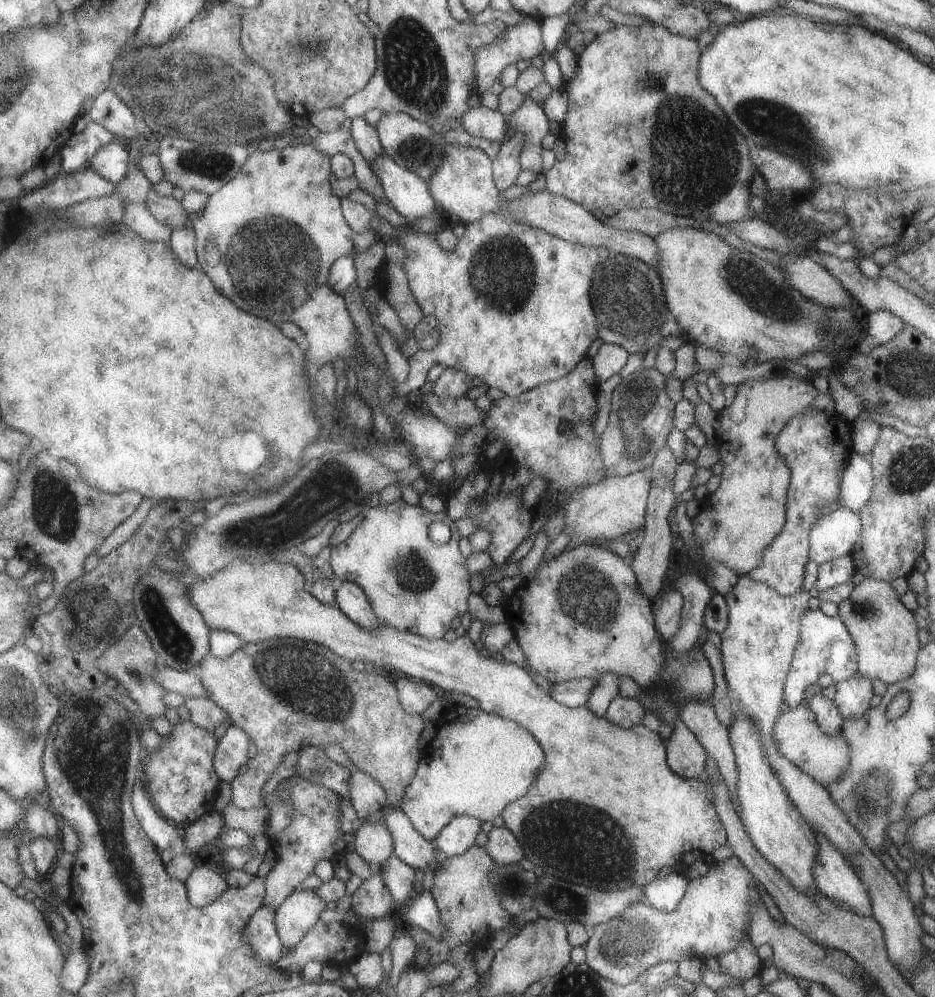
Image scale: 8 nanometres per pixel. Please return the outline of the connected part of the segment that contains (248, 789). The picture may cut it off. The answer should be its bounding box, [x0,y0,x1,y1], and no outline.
[196,638,427,810]

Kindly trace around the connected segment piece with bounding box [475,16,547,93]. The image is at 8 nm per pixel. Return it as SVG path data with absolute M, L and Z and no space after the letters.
M524 16L516 26L506 32L503 42L495 40L475 53L479 92L490 91L494 81L500 77L503 67L519 60L532 60L547 56L541 37L541 25L532 17Z

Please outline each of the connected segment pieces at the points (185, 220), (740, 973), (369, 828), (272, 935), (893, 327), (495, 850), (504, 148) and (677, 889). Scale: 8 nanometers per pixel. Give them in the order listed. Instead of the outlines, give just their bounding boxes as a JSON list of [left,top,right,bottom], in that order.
[[146,189,195,227],[716,938,765,981],[355,822,395,867],[245,905,285,963],[865,309,908,344],[486,826,525,865],[493,133,525,190],[643,870,688,912]]

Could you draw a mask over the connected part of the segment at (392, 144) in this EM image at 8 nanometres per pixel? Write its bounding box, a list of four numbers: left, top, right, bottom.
[376,110,447,182]

